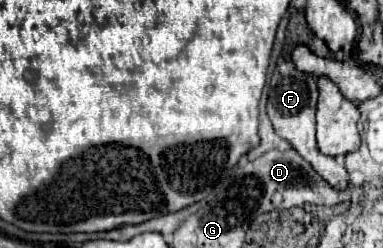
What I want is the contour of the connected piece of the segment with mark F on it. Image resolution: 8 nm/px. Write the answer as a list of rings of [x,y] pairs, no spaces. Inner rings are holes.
[[[280,77],[268,91],[268,117],[274,125],[274,131],[286,139],[304,161],[308,161],[314,171],[326,181],[330,183],[332,189],[342,191],[348,187],[348,171],[344,167],[338,165],[338,161],[334,157],[322,155],[316,147],[316,99],[318,99],[318,89],[316,89],[316,77]]]

